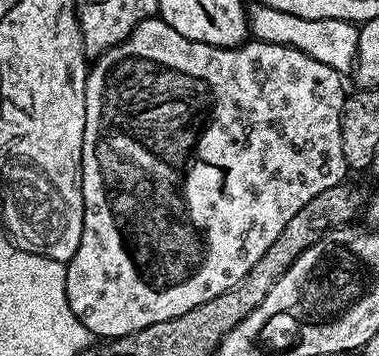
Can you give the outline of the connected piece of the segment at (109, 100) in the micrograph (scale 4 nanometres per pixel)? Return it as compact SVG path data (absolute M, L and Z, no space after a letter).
M161 16L145 18L123 42L97 55L86 75L86 115L84 116L84 144L82 145L84 228L80 232L80 244L76 248L76 256L72 256L72 260L65 263L68 304L72 308L72 312L76 312L80 324L84 324L84 328L88 328L91 335L98 337L99 334L102 340L123 338L132 332L140 332L140 328L148 328L148 324L160 324L160 320L172 320L176 316L184 316L184 312L192 312L192 308L196 308L200 304L228 292L236 284L240 284L240 280L244 280L244 276L248 276L248 272L252 272L256 260L260 260L260 256L264 256L264 252L268 252L268 248L272 248L276 236L280 236L280 232L284 232L284 224L288 224L288 220L292 220L292 216L296 216L296 212L300 212L300 208L304 208L304 204L308 204L308 200L312 200L312 196L320 196L320 192L324 192L324 188L332 188L337 182L341 182L347 177L348 167L344 160L344 150L340 140L340 124L348 90L342 87L342 82L344 82L343 75L339 74L337 70L328 68L328 64L320 64L320 60L291 46L268 44L257 40L247 40L240 46L204 44L196 40L188 40L188 36L180 36L180 32L176 32L176 28L168 25Z

